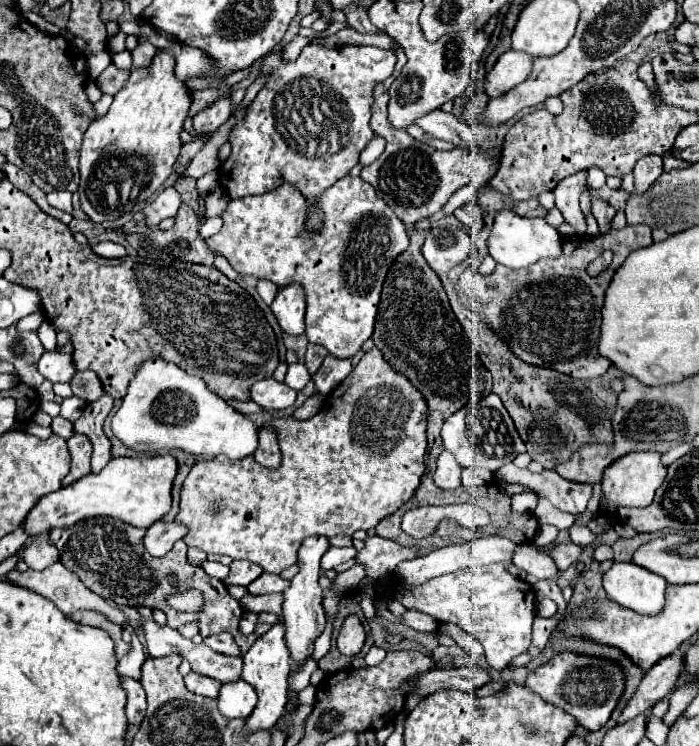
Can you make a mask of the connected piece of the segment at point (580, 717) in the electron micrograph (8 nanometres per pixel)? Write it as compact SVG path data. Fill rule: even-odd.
M566 650L532 670L526 678L526 686L540 694L546 702L570 712L582 728L600 730L624 694L626 674L624 668L612 660Z

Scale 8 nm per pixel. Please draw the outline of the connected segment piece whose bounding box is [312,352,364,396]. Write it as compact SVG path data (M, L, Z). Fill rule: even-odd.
M358 352L356 356L352 358L346 358L346 360L340 360L340 358L334 358L334 356L326 356L322 366L318 368L318 372L312 376L312 382L316 386L316 394L320 396L328 396L350 372L352 368L360 362L360 358L364 356L364 352Z

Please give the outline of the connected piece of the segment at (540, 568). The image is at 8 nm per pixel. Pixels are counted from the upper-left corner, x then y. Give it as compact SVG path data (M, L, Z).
M518 544L518 552L514 552L512 556L512 564L540 580L552 578L558 572L552 556L548 556L546 552L538 552L530 544Z

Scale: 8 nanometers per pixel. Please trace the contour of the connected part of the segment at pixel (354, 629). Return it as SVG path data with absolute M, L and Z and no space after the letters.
M348 616L342 624L342 630L336 638L338 642L338 650L346 656L354 656L360 652L362 644L364 644L364 628L362 628L362 622L358 620L358 616Z

